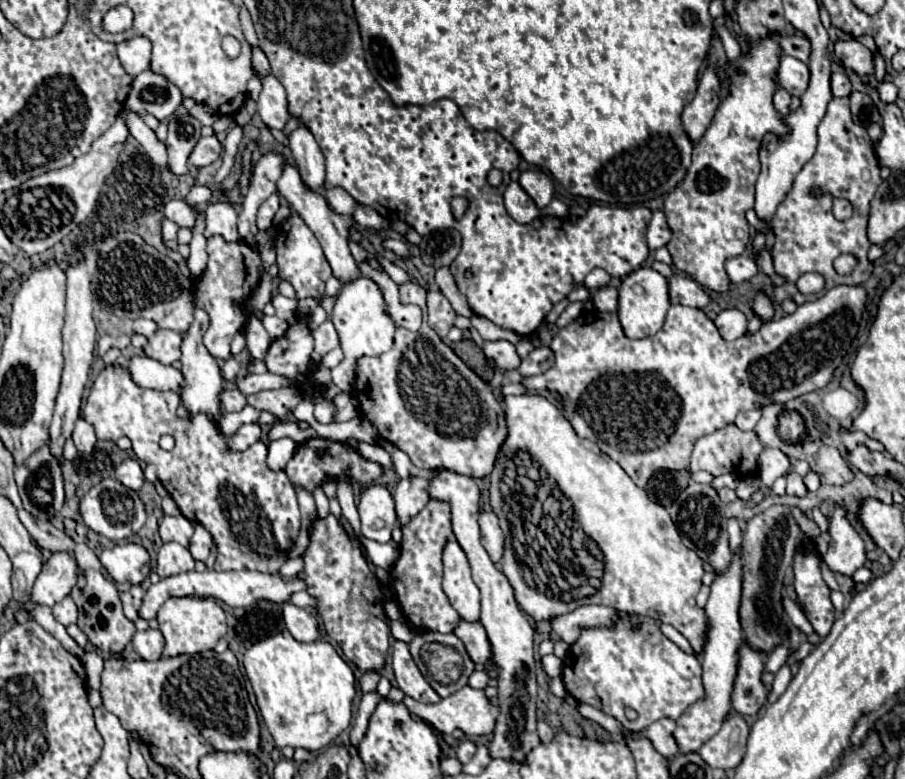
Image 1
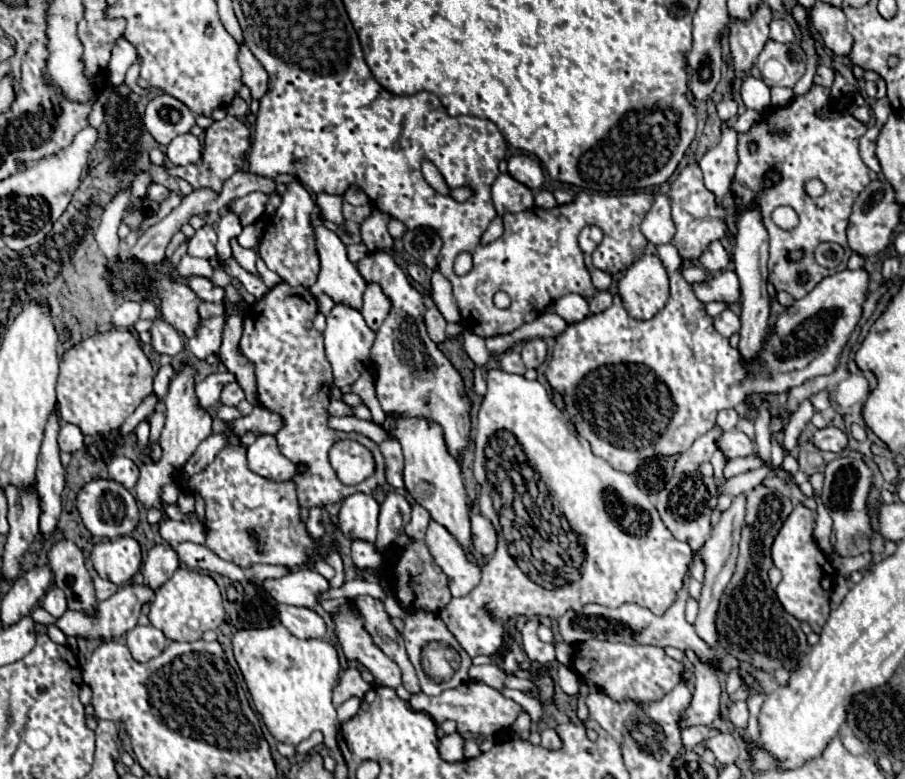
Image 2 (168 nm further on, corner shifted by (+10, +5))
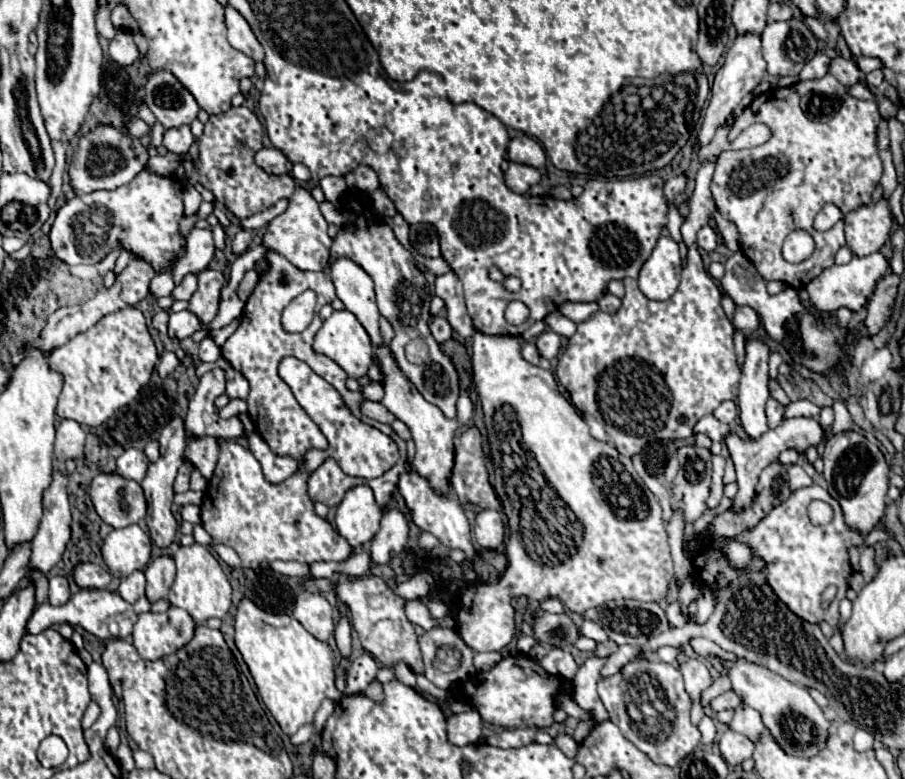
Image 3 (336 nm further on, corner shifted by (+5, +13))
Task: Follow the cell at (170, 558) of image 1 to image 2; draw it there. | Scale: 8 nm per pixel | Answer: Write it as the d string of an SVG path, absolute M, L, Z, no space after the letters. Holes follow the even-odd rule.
M154 545L148 551L144 567L142 567L144 583L152 591L156 591L160 585L164 585L164 581L168 581L174 575L178 567L180 567L180 559L174 549L164 547L164 545Z

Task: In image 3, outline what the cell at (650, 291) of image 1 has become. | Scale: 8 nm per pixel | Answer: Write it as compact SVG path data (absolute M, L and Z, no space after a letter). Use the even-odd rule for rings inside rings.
M659 237L651 257L643 263L637 283L641 293L653 301L667 301L679 285L681 257L671 237Z

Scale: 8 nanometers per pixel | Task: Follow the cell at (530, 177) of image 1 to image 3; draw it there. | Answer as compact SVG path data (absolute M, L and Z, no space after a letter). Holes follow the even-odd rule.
M517 135L509 143L509 161L529 165L529 167L543 171L547 157L545 157L543 147L535 139L531 139L527 135Z

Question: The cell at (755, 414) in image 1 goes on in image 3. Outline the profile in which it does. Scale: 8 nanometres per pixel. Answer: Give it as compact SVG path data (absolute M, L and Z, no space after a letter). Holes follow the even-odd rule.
M723 401L713 415L723 423L733 423L737 419L737 405L733 401Z

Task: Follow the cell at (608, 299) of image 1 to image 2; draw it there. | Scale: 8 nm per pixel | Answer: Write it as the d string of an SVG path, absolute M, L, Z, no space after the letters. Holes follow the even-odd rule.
M598 291L588 303L590 303L592 313L602 313L604 309L608 309L612 305L612 295L608 291Z

